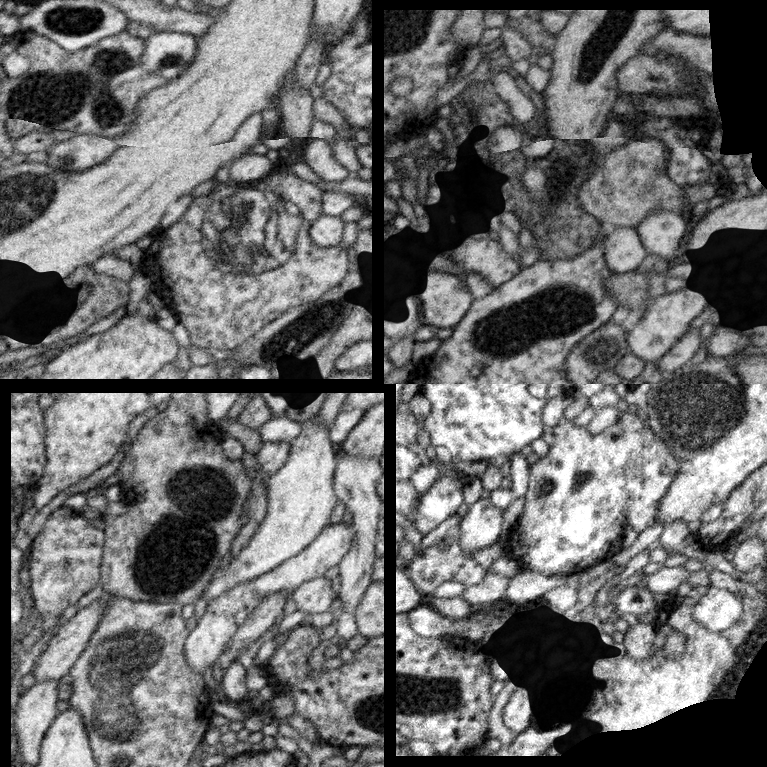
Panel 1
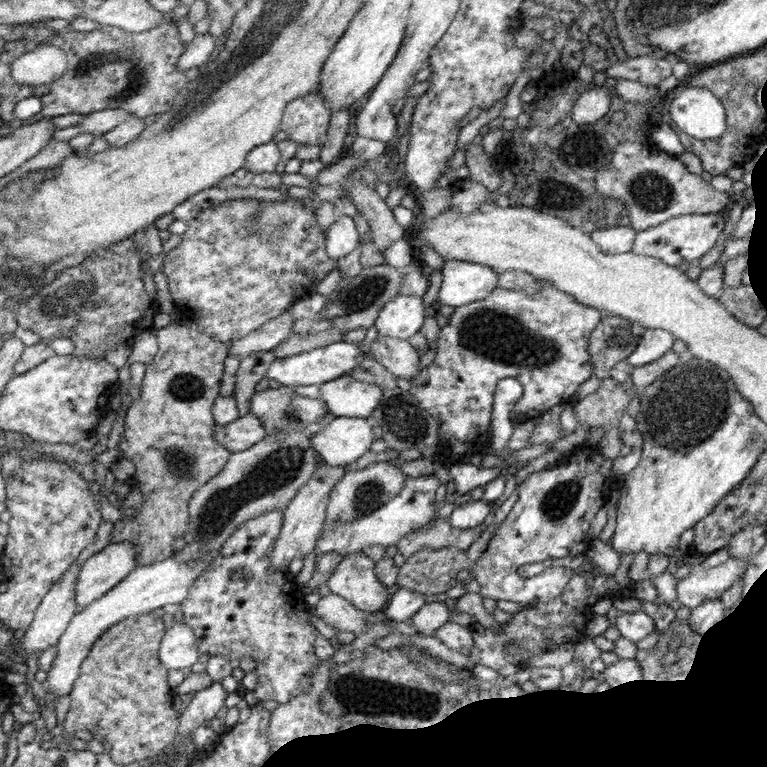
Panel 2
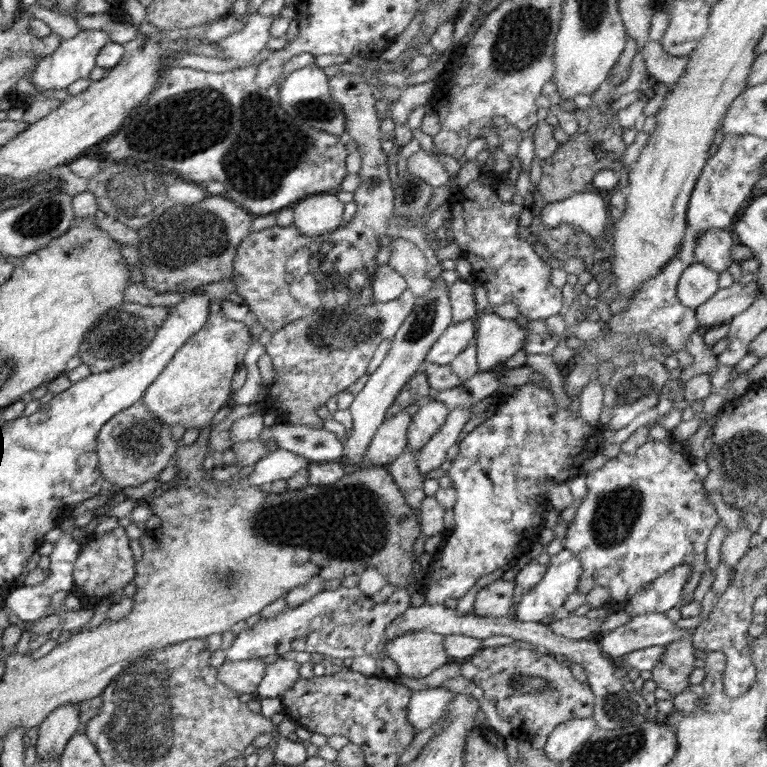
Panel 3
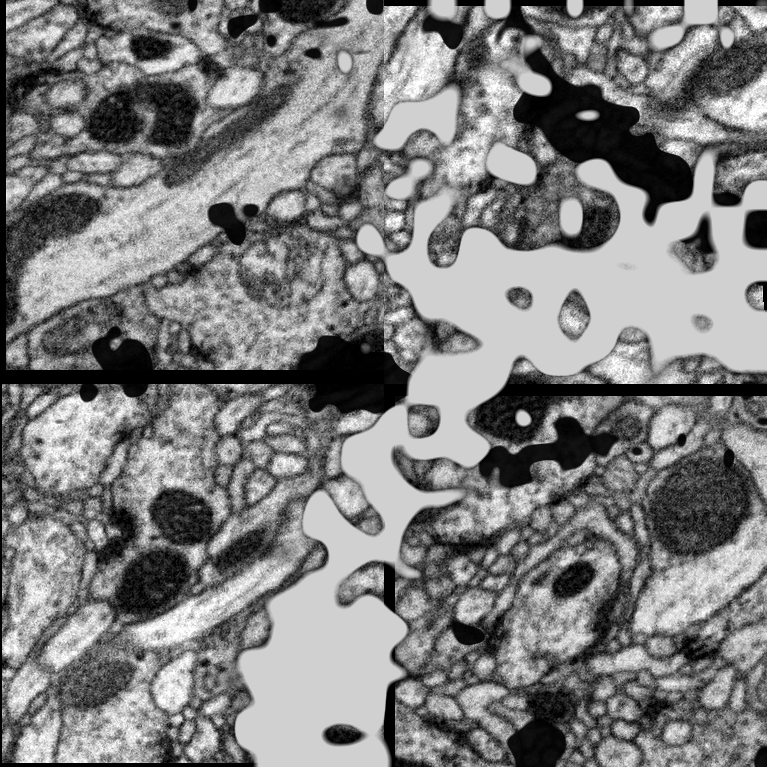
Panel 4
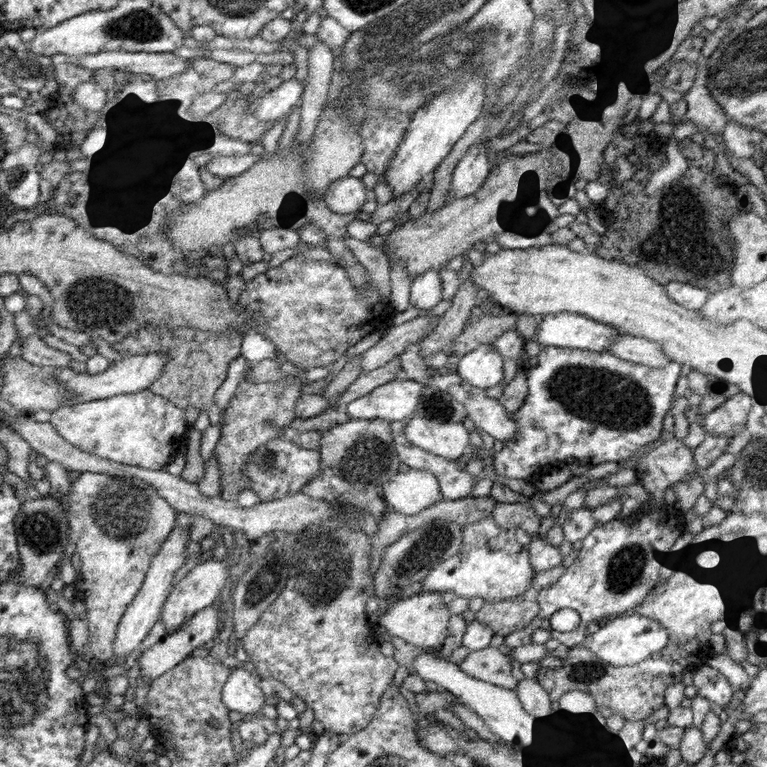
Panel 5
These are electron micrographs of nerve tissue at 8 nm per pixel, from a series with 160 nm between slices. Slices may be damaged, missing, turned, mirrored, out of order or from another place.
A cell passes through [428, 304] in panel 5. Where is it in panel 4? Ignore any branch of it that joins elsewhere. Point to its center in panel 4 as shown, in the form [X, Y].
[362, 280]

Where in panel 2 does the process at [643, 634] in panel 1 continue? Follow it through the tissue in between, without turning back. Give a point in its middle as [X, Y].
[625, 676]

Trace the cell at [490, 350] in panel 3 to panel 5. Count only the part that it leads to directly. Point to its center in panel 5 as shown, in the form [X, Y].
[561, 331]

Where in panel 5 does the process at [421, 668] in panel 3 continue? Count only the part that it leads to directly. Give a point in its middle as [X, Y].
[424, 621]

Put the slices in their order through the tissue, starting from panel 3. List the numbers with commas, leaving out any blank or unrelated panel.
3, 1, 4, 2, 5

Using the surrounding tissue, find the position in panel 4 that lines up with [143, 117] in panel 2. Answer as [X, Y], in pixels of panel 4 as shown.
[168, 155]

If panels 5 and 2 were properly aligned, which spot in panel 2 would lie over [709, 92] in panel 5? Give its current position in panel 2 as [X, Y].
[614, 38]

